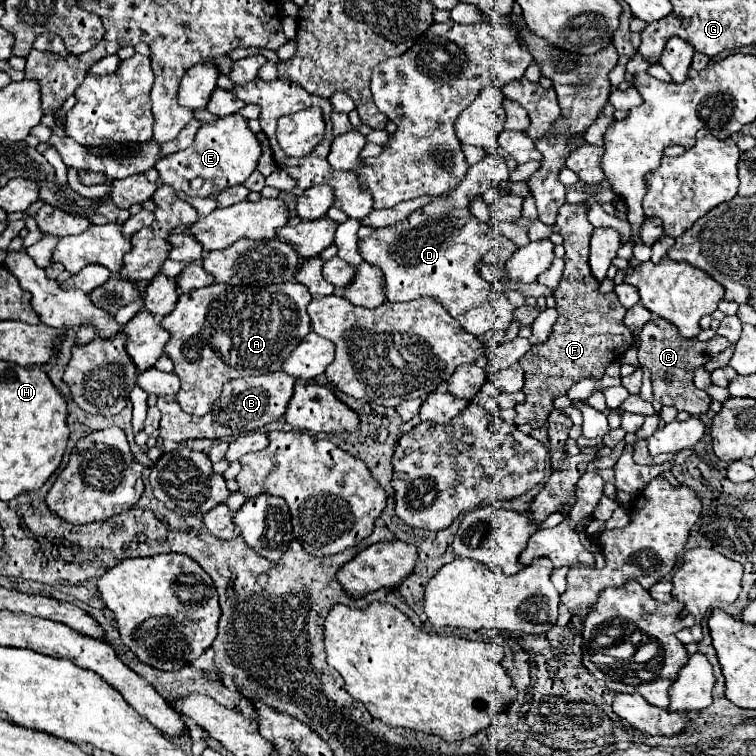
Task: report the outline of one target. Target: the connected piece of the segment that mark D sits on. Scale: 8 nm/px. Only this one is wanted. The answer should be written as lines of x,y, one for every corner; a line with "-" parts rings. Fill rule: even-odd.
501,153
485,155
479,163
469,167
465,179
457,189
447,193
447,199
435,199
421,213
417,211
397,225
375,229
371,237
359,241
361,257
371,265
379,265
385,275
387,301
395,303
431,297
473,335
499,329
505,331
511,325
517,307
505,297
503,289
495,291
495,287
489,287
475,269
475,263
489,251
489,243
481,239
487,225
479,223
477,217
469,213
469,197
483,195
499,181
508,181
509,175
509,167

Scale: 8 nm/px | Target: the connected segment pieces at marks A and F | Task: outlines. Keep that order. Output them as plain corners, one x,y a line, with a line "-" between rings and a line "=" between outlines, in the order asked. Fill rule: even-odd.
297,281
267,285
267,287
227,287
227,285
209,285
203,289
195,289
191,293
183,293
177,299
175,309
163,317
161,325
171,331
171,339
165,345
165,353
173,359
173,373
181,379
181,389
177,393
177,401
185,413
205,415
211,411
215,399
221,395
221,389
227,381
247,375
261,375
281,371
287,355
295,349
295,345
305,339
309,333
311,319
307,315
307,305
311,301
311,293
=
565,203
563,209
559,209
555,225
559,229
559,235
563,237
565,247
563,279
553,293
559,317
549,335
549,341
533,345
527,355
519,359
519,365
525,371
525,401
515,407
515,425
525,433
547,423
553,401
561,397
573,383
585,377
601,377
609,363
621,359
621,355
635,343
633,333
623,325
627,309
619,303
617,293
601,293
601,283
591,275
591,269
587,267
589,237
593,233
593,225
587,221
587,207

